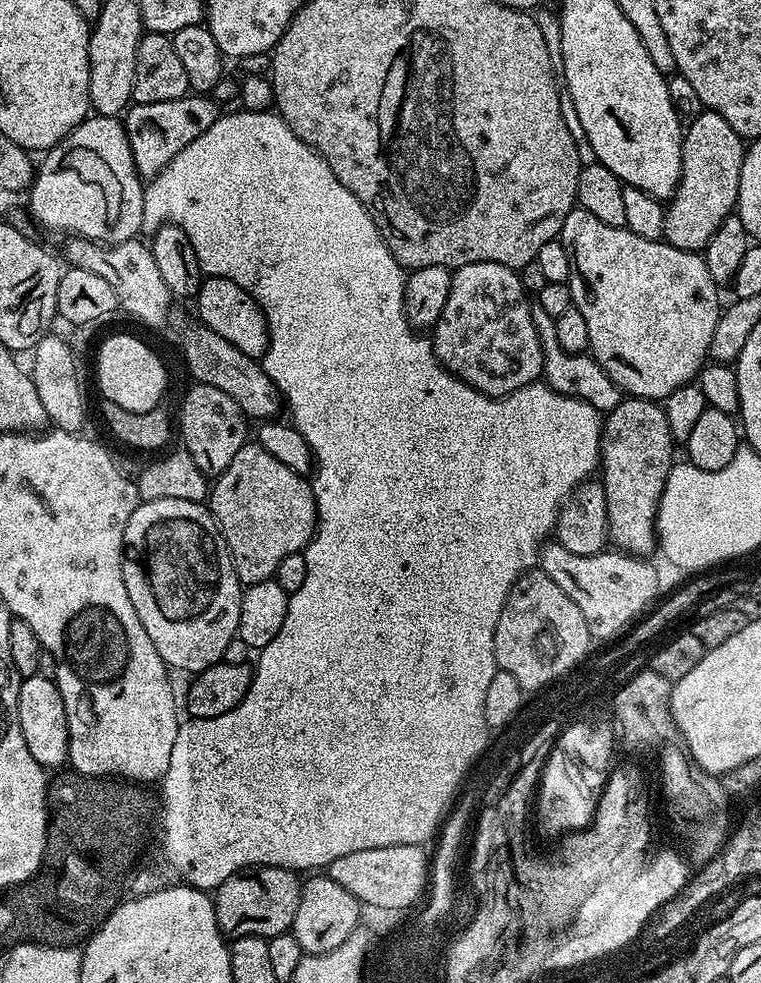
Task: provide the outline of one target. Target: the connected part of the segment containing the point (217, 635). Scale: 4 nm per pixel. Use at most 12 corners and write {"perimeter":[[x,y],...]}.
{"perimeter":[[203,503],[137,504],[126,594],[169,669],[223,661],[242,585]]}

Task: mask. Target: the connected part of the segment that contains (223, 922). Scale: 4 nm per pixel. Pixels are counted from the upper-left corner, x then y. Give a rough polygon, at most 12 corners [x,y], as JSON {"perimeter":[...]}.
{"perimeter":[[262,864],[214,890],[225,937],[291,929],[302,880]]}

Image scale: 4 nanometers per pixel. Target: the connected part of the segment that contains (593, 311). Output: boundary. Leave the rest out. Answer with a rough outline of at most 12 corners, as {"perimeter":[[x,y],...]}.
{"perimeter":[[579,206],[558,237],[588,352],[662,402],[709,359],[700,252]]}

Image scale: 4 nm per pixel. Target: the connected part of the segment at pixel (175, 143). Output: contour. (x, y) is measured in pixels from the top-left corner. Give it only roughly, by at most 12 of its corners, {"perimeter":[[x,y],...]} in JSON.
{"perimeter":[[208,94],[133,103],[123,121],[137,172],[157,176],[218,105]]}

